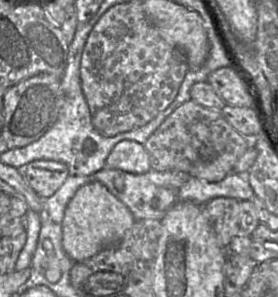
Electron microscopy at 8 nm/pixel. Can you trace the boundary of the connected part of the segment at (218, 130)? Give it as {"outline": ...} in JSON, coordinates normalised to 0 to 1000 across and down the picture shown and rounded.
{"outline":[[[680,337],[637,360],[550,444],[518,481],[536,519],[543,569],[561,576],[651,576],[698,599],[752,613],[784,613],[838,579],[838,562],[863,529],[896,502],[914,498],[928,458],[878,458],[842,434],[802,394],[791,370],[737,364]]]}

